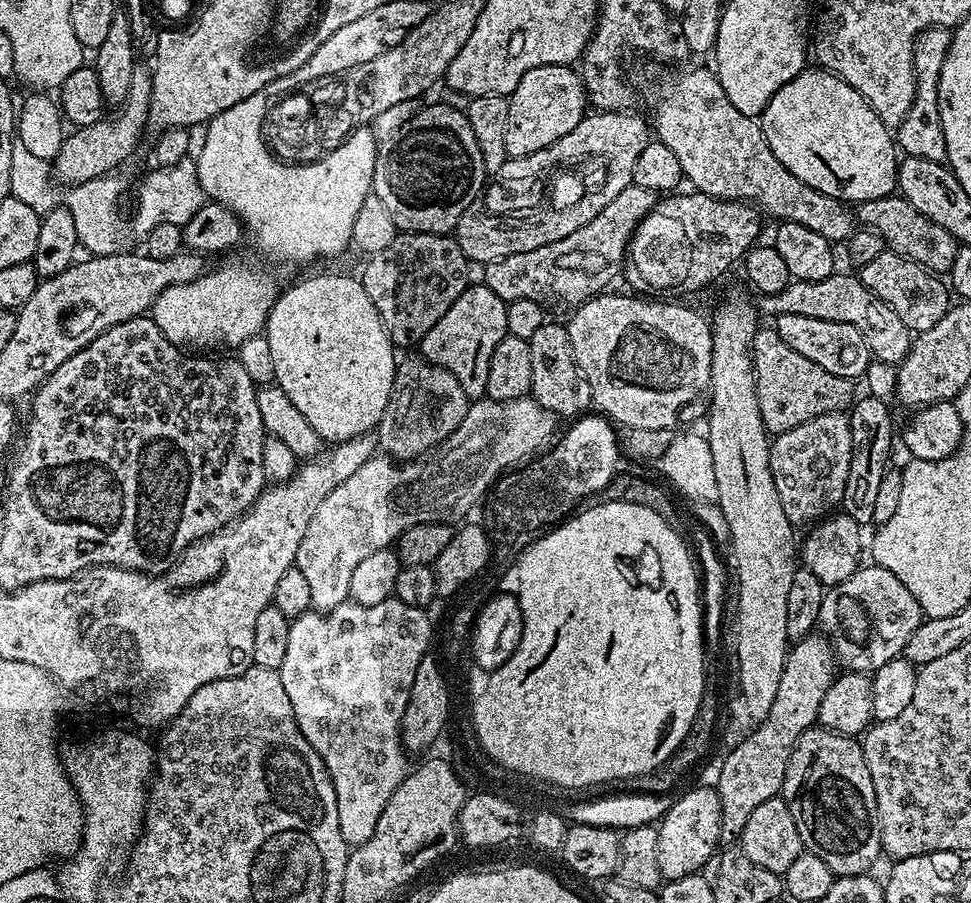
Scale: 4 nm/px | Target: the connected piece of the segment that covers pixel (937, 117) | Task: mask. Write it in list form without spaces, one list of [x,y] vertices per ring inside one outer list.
[[[927,28],[920,34],[914,46],[914,74],[916,75],[916,97],[902,118],[900,125],[894,130],[896,147],[904,156],[926,158],[926,162],[944,164],[948,159],[946,138],[942,132],[942,114],[938,108],[938,88],[942,64],[946,62],[953,29]]]

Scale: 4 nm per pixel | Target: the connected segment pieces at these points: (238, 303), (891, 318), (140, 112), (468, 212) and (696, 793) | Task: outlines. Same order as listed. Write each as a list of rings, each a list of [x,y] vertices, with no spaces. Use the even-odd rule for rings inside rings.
[[[224,264],[205,271],[194,282],[170,286],[152,303],[150,318],[175,348],[192,354],[208,354],[211,348],[239,349],[246,338],[265,331],[276,296],[268,293],[268,284],[256,272],[240,264]]]
[[[833,274],[818,282],[809,280],[792,280],[778,294],[760,296],[758,308],[769,318],[782,314],[802,314],[805,318],[826,318],[834,322],[846,322],[846,326],[854,326],[866,338],[868,349],[879,363],[899,366],[912,349],[914,333],[908,329],[906,322],[882,302],[870,289],[861,282],[859,275],[840,276]]]
[[[137,66],[130,77],[130,90],[128,99],[115,109],[112,117],[102,118],[85,128],[76,128],[69,131],[64,137],[62,146],[56,157],[50,162],[51,174],[64,186],[90,182],[99,176],[106,176],[117,171],[116,168],[123,160],[132,156],[132,151],[140,142],[144,128],[149,127],[150,94],[152,93],[152,74],[147,67]]]
[[[632,110],[593,111],[585,115],[584,120],[570,130],[570,134],[558,138],[558,142],[550,147],[534,154],[509,158],[487,181],[482,195],[466,206],[462,218],[458,218],[454,235],[458,246],[462,246],[462,254],[466,254],[473,265],[487,266],[510,254],[522,254],[526,250],[538,250],[538,246],[558,242],[558,238],[574,234],[574,230],[582,230],[590,218],[598,218],[606,205],[614,202],[614,198],[618,198],[618,194],[622,194],[622,190],[632,183],[634,166],[638,162],[636,152],[642,154],[650,143],[649,121],[647,124],[634,113]]]
[[[715,787],[692,788],[685,796],[677,795],[668,813],[656,828],[658,834],[658,870],[665,881],[686,878],[686,874],[700,872],[706,862],[721,847],[722,802]]]

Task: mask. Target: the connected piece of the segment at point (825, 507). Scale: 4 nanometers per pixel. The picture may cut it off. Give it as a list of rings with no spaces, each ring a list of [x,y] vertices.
[[[847,411],[822,414],[818,418],[810,418],[810,422],[802,422],[802,426],[794,426],[794,430],[779,433],[771,441],[770,470],[774,474],[774,486],[778,486],[782,510],[786,510],[786,518],[790,518],[792,525],[808,526],[813,522],[819,522],[843,505],[852,457],[852,431],[848,418]]]

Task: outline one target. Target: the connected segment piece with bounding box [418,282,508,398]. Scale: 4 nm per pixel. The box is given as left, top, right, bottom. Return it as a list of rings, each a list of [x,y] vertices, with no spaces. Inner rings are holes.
[[[483,282],[473,283],[456,299],[454,306],[450,306],[450,310],[446,310],[434,326],[430,326],[430,334],[426,334],[418,345],[419,355],[454,374],[469,398],[483,397],[486,378],[490,378],[490,358],[494,354],[494,346],[498,346],[498,342],[508,335],[507,309],[507,303],[498,298],[494,290],[487,288]]]

